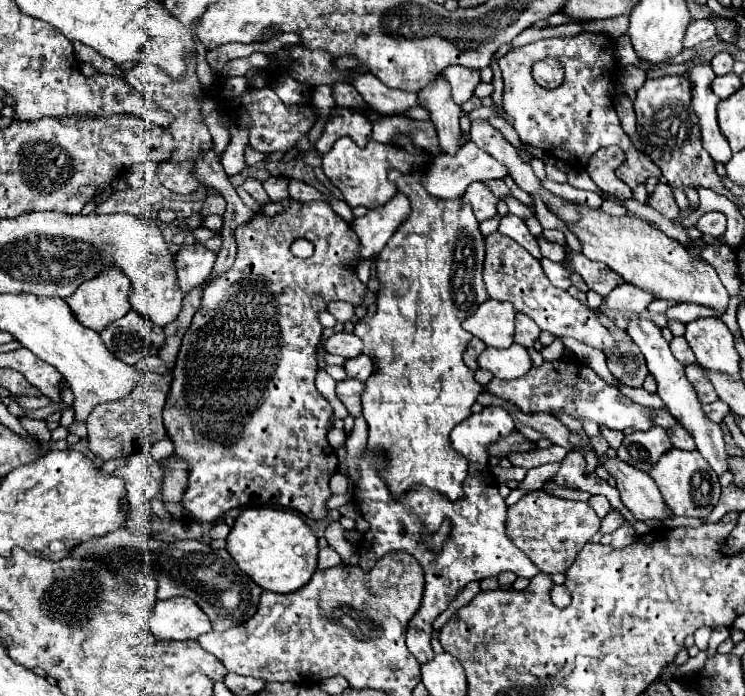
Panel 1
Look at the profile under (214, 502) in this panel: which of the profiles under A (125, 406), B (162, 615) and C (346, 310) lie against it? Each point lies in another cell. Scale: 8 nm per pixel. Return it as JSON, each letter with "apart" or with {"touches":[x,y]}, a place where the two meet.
{"A":{"touches":[164,406]},"B":"apart","C":{"touches":[340,300]}}

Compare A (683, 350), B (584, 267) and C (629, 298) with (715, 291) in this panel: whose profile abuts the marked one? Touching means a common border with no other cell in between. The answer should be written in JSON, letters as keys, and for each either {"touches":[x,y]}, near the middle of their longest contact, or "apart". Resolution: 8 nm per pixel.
{"A":"apart","B":{"touches":[604,265]},"C":{"touches":[640,288]}}

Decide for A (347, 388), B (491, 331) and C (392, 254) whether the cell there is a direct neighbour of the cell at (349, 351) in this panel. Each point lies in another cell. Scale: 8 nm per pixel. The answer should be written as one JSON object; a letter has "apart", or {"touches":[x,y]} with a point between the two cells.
{"A":"apart","B":"apart","C":{"touches":[359,338]}}

